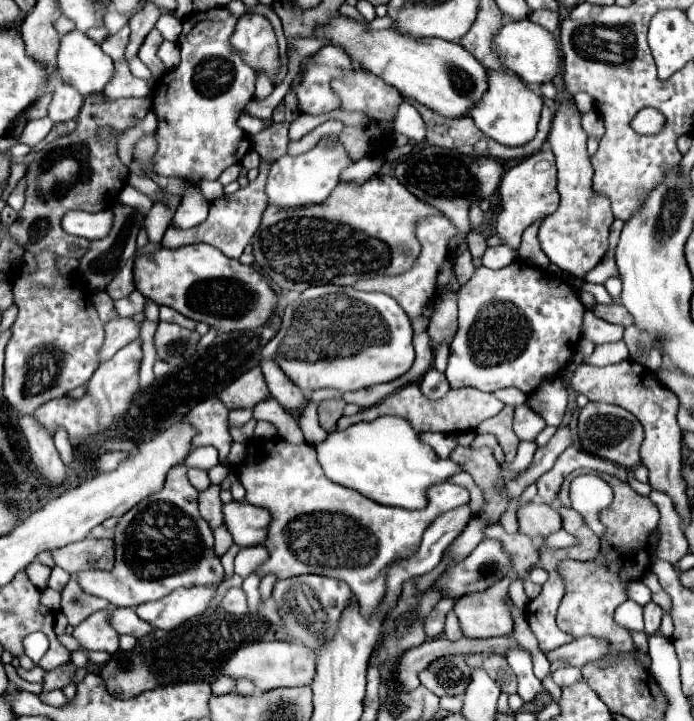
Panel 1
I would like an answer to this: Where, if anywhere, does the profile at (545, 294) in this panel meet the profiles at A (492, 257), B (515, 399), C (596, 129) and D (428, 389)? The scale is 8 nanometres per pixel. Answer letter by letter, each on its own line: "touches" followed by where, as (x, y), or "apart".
A: touches (501, 267)
B: touches (512, 387)
C: apart
D: touches (447, 380)

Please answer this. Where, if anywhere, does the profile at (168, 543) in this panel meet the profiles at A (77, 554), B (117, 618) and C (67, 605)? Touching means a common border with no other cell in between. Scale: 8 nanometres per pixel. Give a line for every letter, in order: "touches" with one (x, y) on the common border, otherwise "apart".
A: touches (101, 569)
B: touches (123, 606)
C: touches (90, 594)

